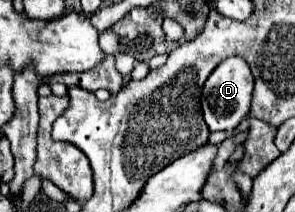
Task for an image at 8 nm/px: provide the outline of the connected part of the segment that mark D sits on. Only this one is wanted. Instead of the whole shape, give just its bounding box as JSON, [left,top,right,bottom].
[201,57,253,131]

